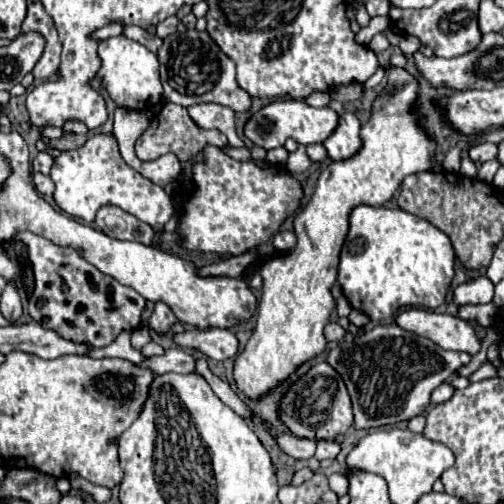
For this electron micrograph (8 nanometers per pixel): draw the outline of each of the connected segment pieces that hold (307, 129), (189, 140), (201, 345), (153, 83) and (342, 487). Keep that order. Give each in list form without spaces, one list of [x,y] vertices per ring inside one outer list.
[[[289,99],[289,101],[273,101],[267,107],[263,107],[261,111],[257,111],[245,125],[245,135],[259,147],[263,149],[277,149],[283,147],[283,143],[293,137],[297,143],[301,145],[309,145],[309,143],[323,143],[337,127],[339,123],[339,115],[329,109],[315,109],[311,105],[307,105],[303,99]]]
[[[167,103],[161,113],[157,117],[151,119],[149,127],[143,131],[143,135],[137,139],[135,143],[135,153],[141,161],[153,161],[165,153],[175,153],[179,157],[181,163],[187,163],[193,155],[197,155],[203,145],[217,145],[217,147],[229,147],[227,137],[217,131],[217,129],[201,129],[193,123],[193,119],[189,117],[187,109],[175,103]]]
[[[187,329],[185,333],[175,335],[175,343],[181,347],[195,347],[205,357],[225,361],[237,355],[239,341],[229,329]]]
[[[125,35],[109,37],[99,43],[99,57],[103,61],[99,69],[99,77],[103,79],[105,89],[109,91],[111,99],[119,107],[147,111],[161,101],[163,85],[159,79],[159,61],[157,61],[157,55],[151,53],[145,45],[133,39],[127,39]]]
[[[333,473],[333,475],[329,475],[329,487],[341,497],[341,495],[347,493],[347,489],[349,489],[349,481],[347,481],[345,475],[341,475],[341,473]]]

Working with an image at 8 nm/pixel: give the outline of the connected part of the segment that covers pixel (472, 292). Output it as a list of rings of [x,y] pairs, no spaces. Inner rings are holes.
[[[481,275],[473,281],[467,281],[453,291],[453,301],[457,305],[491,303],[491,299],[493,299],[493,283],[487,275]]]

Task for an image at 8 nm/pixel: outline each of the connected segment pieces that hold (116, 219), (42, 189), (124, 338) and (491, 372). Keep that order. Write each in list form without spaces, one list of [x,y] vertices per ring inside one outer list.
[[[101,207],[97,211],[95,225],[115,239],[137,241],[144,245],[151,245],[153,240],[152,228],[148,224],[139,221],[137,217],[131,217],[131,213],[125,213],[119,207]]]
[[[35,173],[35,175],[33,175],[33,181],[35,181],[35,187],[37,187],[37,191],[39,191],[43,197],[51,197],[51,195],[53,195],[53,189],[55,189],[55,185],[53,185],[53,181],[51,181],[51,177],[49,177],[49,175]]]
[[[122,331],[121,335],[107,347],[99,347],[99,349],[89,349],[85,355],[89,357],[95,357],[95,359],[101,359],[101,357],[121,357],[121,359],[127,359],[131,363],[135,361],[143,361],[143,355],[131,347],[132,331]]]
[[[485,363],[477,373],[473,373],[469,379],[471,381],[481,381],[481,379],[489,379],[489,377],[497,377],[497,367],[493,363]]]

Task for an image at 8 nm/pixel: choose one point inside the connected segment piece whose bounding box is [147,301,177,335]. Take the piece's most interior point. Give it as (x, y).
(161, 319)

